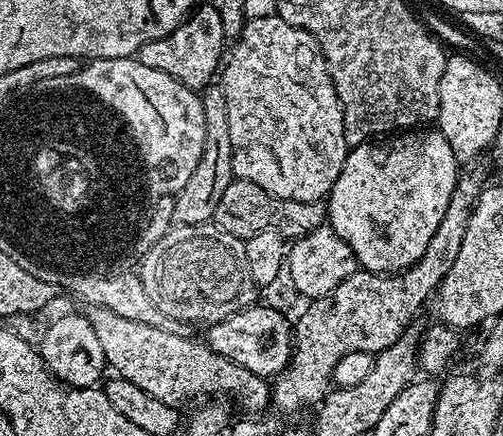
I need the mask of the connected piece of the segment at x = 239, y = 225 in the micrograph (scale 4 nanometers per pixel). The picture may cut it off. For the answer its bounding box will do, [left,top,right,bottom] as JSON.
[212,179,328,239]

